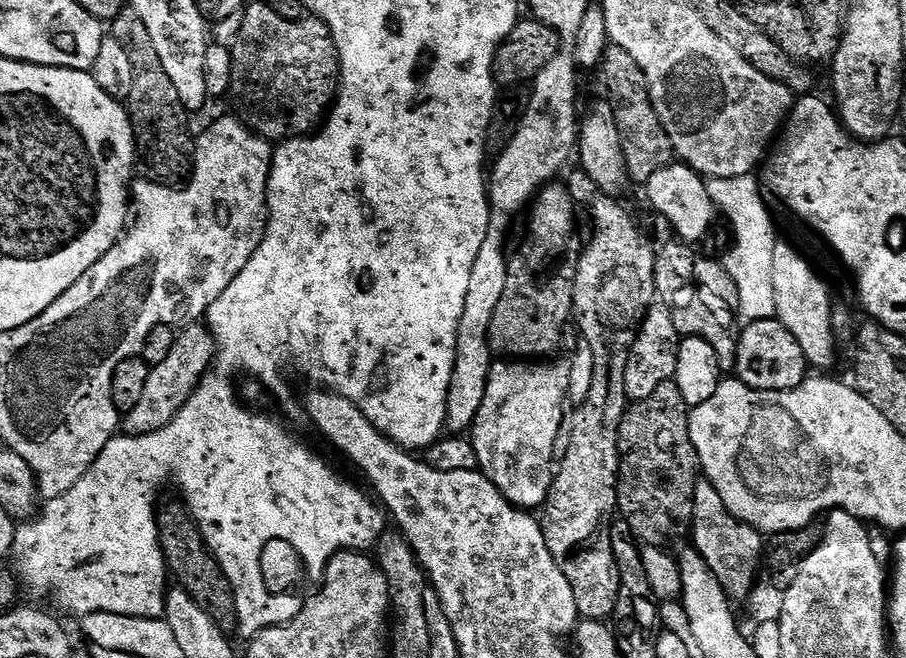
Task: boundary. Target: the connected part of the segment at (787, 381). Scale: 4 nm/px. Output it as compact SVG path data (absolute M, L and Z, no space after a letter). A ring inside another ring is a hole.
M763 320L743 325L736 342L735 379L754 390L781 392L797 388L809 372L810 365L802 354L802 346L794 342L794 334L783 328L779 320Z

